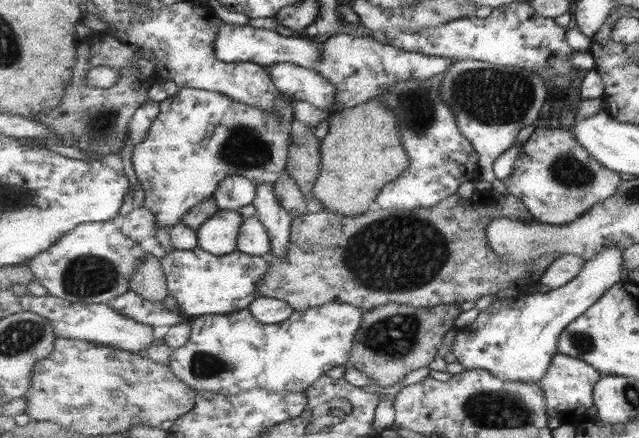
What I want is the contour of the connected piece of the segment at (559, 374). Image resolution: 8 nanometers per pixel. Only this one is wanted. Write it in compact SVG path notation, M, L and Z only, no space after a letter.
M560 353L555 355L547 374L538 382L546 392L549 415L552 418L572 417L572 419L580 419L582 415L587 417L588 409L595 407L594 391L596 383L600 379L602 379L600 370L592 366L591 363L571 355Z

